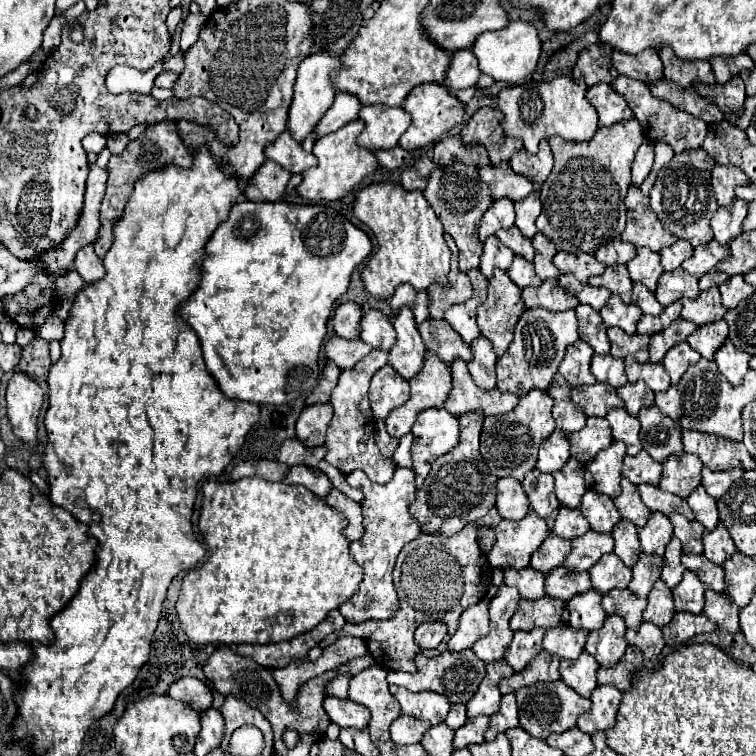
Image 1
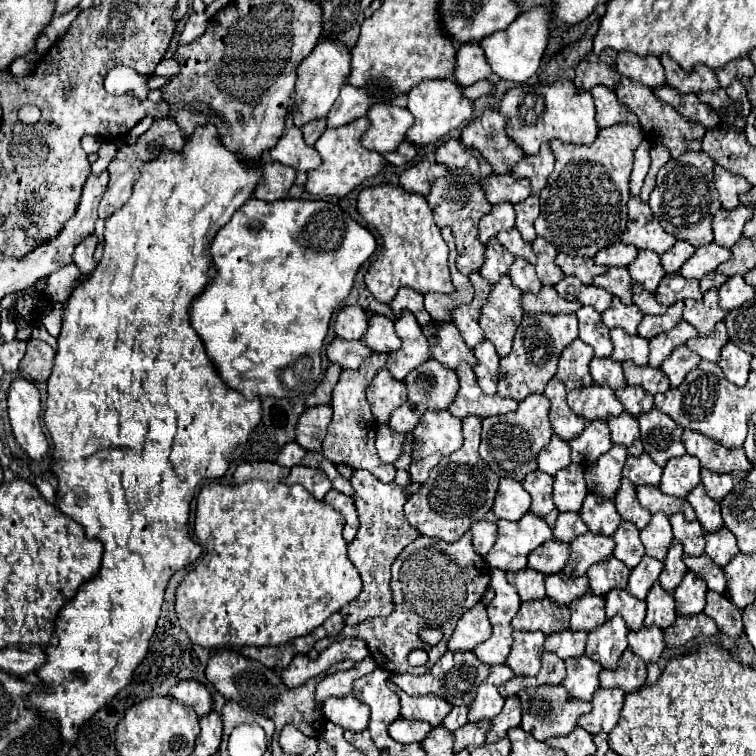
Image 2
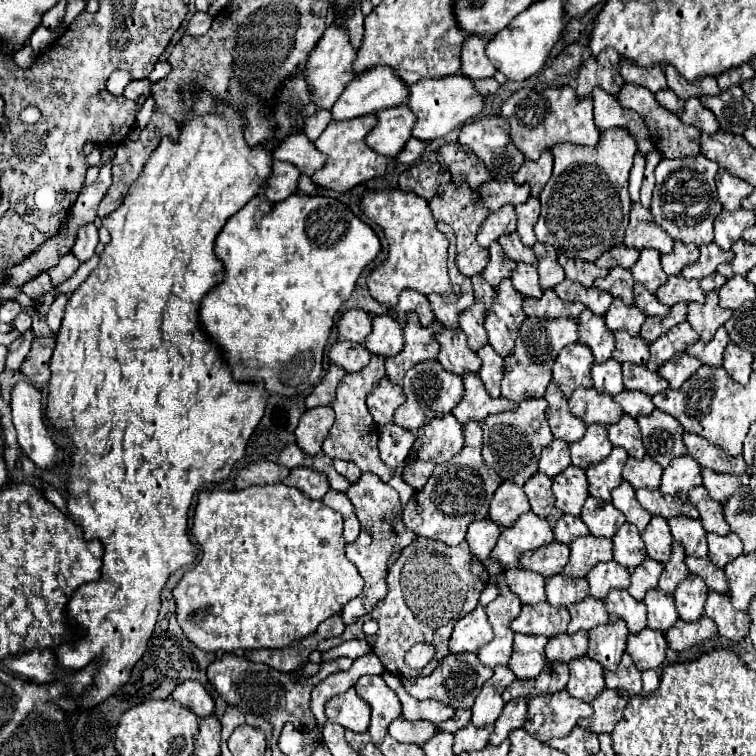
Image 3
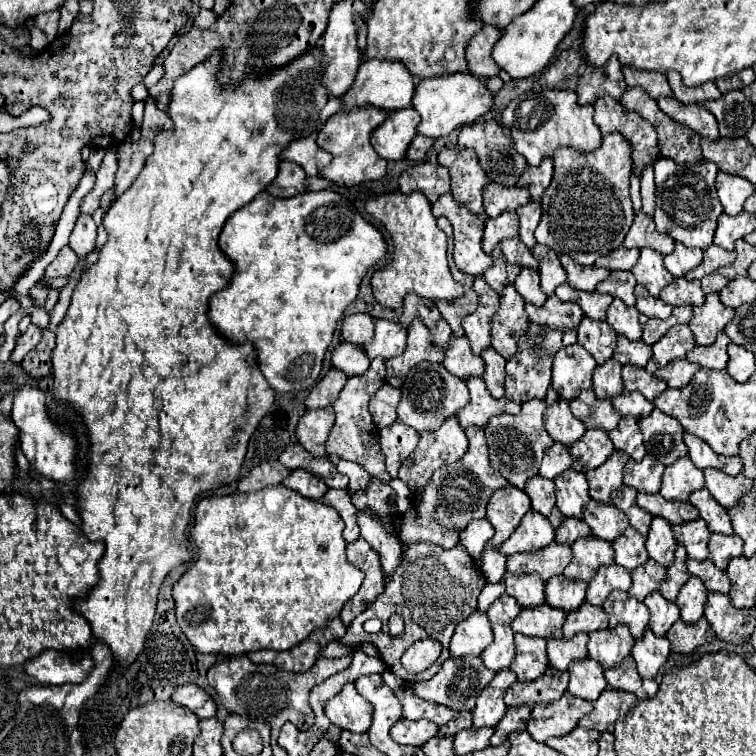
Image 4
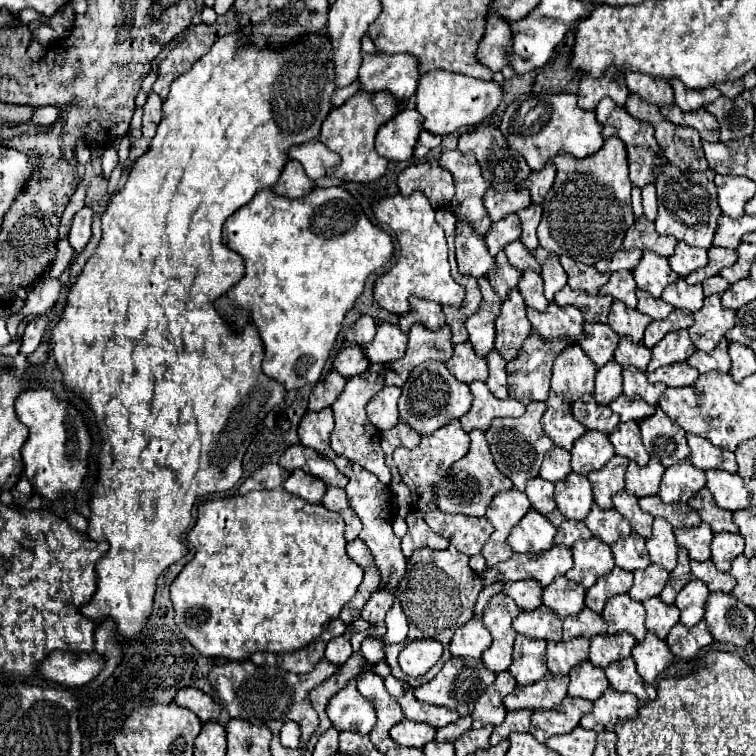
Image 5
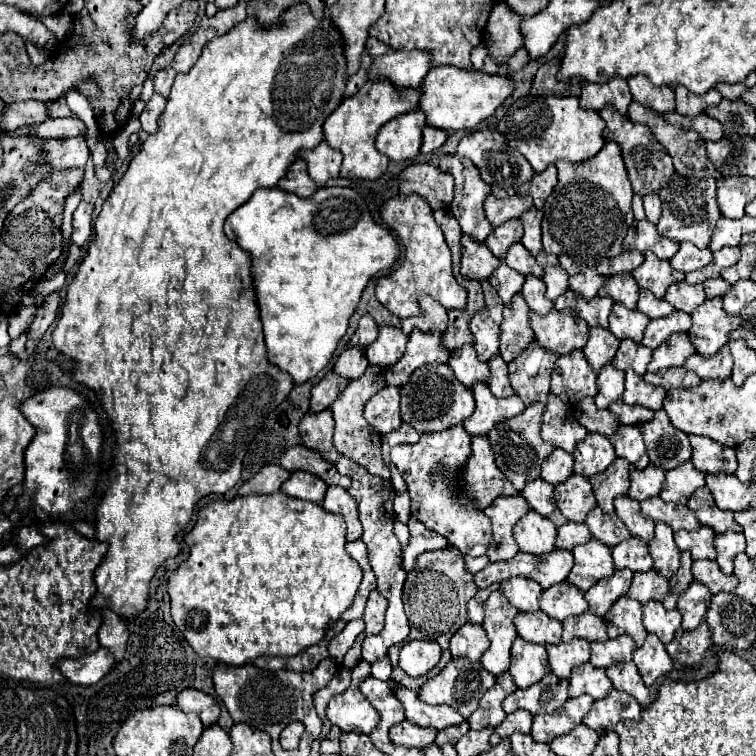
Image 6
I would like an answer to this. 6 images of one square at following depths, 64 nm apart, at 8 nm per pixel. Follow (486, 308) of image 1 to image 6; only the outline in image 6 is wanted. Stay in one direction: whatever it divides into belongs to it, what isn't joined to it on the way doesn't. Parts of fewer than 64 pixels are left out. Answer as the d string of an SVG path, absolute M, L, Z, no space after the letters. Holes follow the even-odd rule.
M514 294L512 302L504 306L504 320L500 324L500 356L504 362L512 362L534 340L528 314L530 308L520 294Z

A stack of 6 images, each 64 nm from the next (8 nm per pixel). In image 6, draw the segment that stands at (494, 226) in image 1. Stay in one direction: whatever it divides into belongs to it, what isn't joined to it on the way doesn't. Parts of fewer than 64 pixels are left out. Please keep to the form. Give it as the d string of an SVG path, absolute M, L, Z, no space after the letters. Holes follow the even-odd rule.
M516 218L516 220L508 220L506 224L500 224L498 228L494 228L492 234L486 238L486 244L496 258L502 258L514 242L520 242L520 236L522 236L522 224Z

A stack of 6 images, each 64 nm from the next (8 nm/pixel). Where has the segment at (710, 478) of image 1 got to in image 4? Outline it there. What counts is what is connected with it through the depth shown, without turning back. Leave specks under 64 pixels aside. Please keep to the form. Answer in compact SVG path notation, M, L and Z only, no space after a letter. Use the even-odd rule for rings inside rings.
M706 468L704 478L706 478L706 488L710 490L712 498L724 508L730 508L732 504L736 504L736 500L740 500L740 496L744 496L744 492L752 490L752 480L740 474L728 476L720 470Z

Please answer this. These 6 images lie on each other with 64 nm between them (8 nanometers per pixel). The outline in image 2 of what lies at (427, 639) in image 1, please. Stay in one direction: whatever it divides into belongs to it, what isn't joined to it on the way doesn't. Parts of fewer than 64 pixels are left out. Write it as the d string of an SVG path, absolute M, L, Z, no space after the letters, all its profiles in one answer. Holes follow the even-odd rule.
M420 628L420 640L428 646L436 646L442 640L442 628Z

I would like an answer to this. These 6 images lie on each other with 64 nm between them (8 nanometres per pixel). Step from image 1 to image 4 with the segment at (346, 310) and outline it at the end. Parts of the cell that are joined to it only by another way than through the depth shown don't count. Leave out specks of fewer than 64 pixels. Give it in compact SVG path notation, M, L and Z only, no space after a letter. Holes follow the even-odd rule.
M350 314L342 324L342 338L352 344L366 344L374 336L374 320L370 314Z

